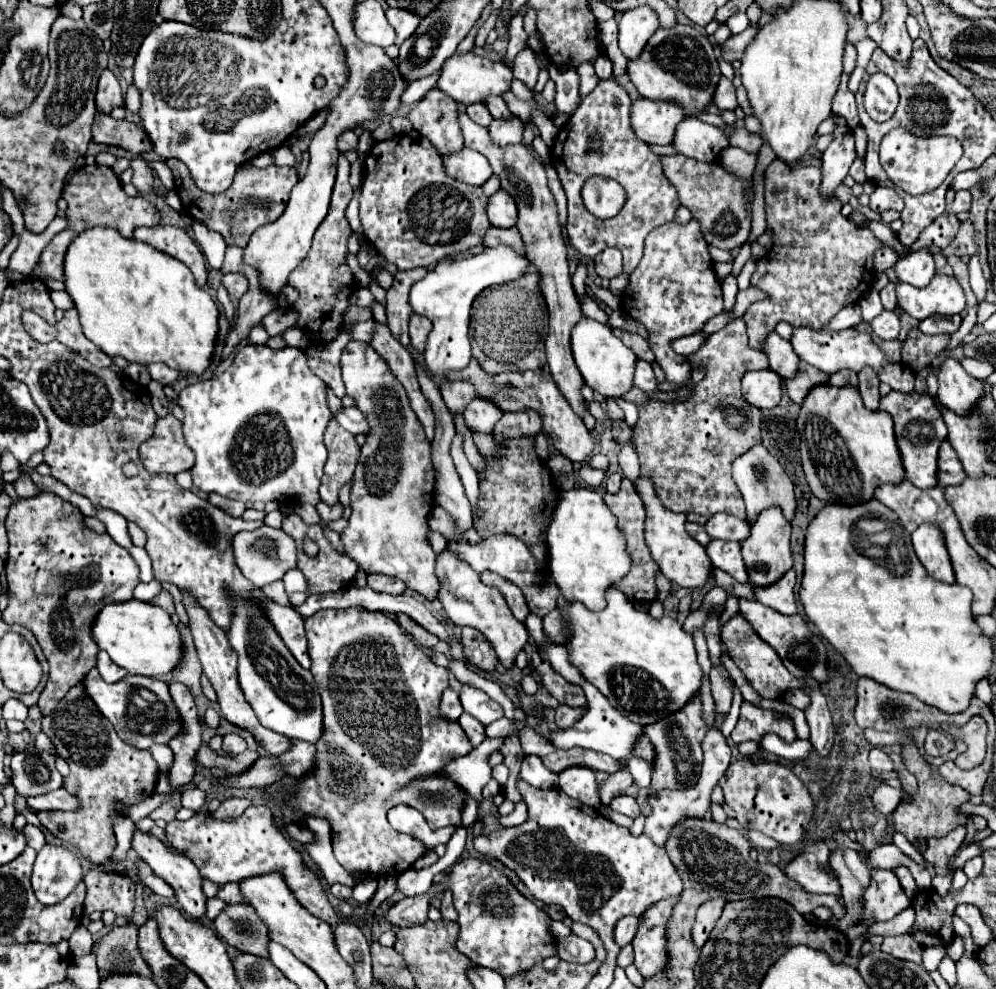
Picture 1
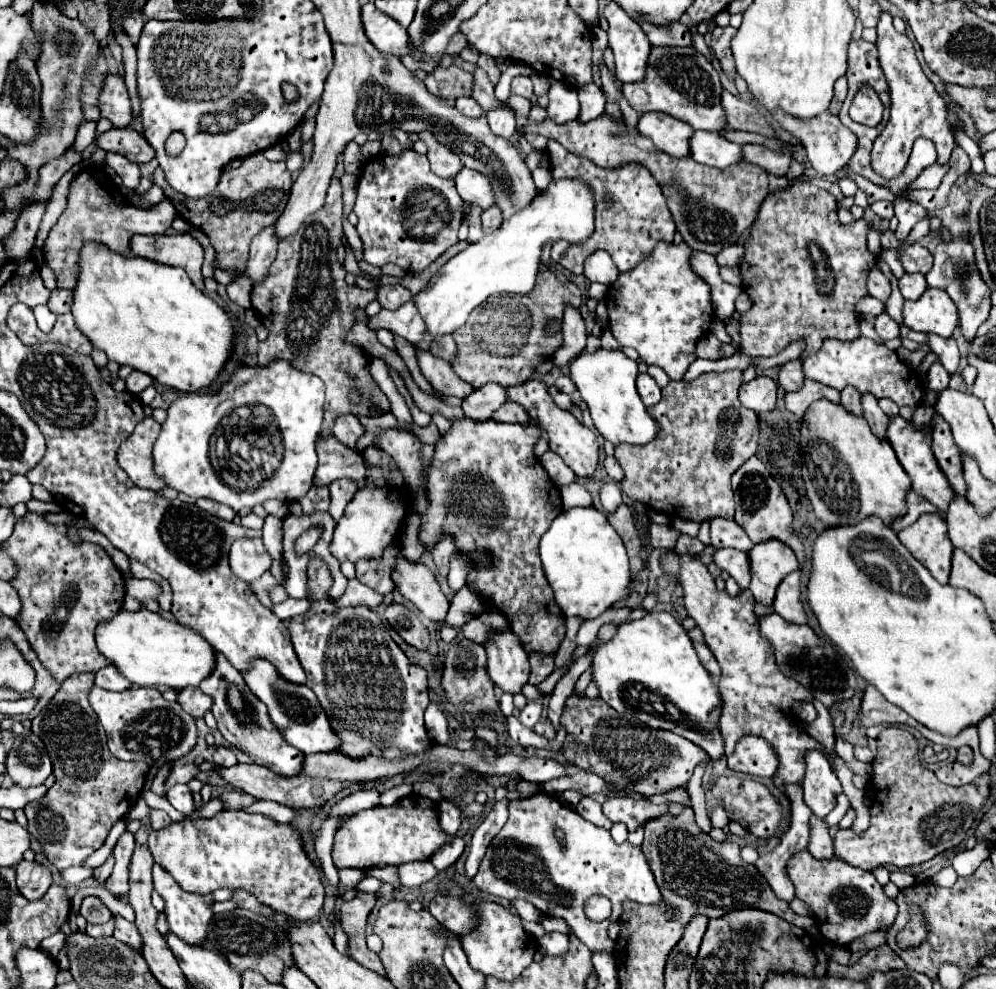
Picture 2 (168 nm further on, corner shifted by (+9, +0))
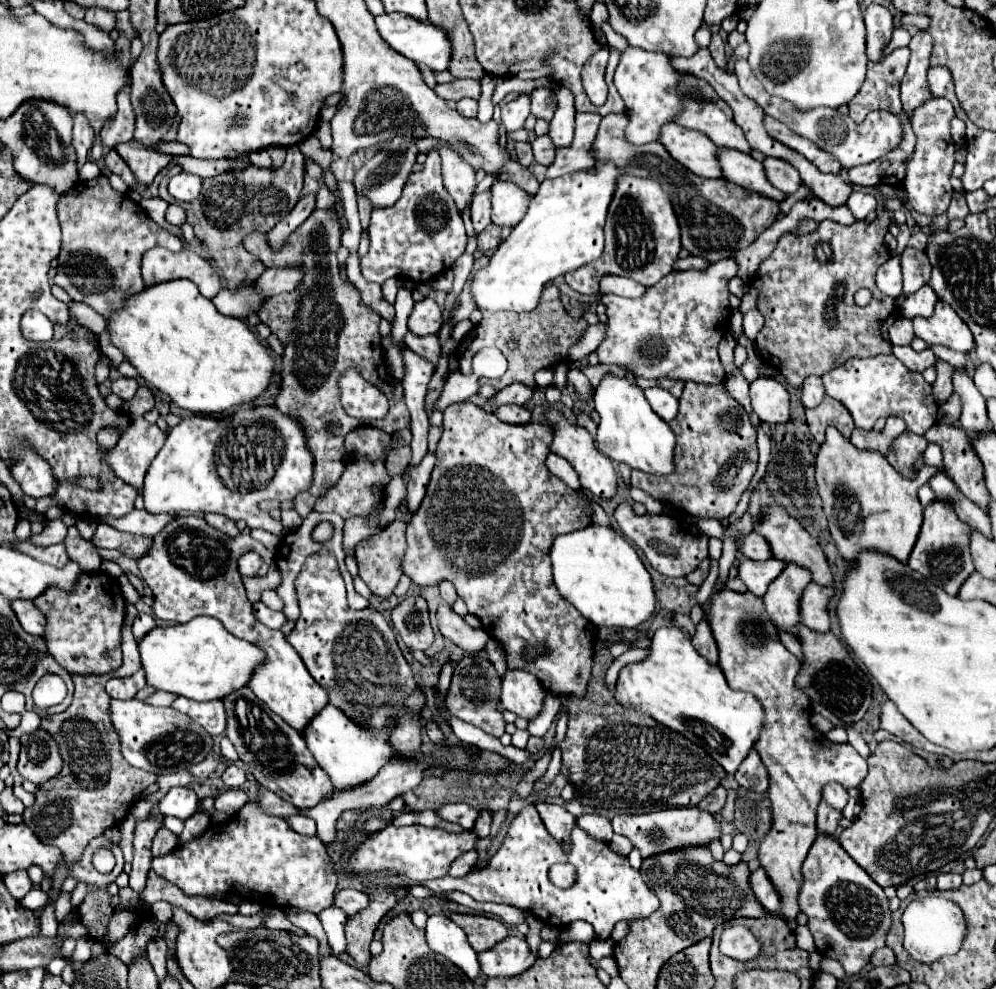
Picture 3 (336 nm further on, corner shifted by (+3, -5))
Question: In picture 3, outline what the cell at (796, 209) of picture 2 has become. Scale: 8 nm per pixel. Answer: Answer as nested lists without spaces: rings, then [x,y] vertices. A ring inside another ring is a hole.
[[[883,210],[873,222],[863,220],[851,226],[841,226],[825,220],[813,234],[801,238],[795,234],[783,234],[773,254],[759,266],[755,278],[751,280],[751,286],[759,290],[757,308],[765,316],[765,326],[757,334],[755,346],[759,348],[761,362],[773,366],[787,380],[789,386],[801,388],[807,376],[813,374],[823,376],[825,372],[837,368],[837,364],[843,364],[843,360],[849,358],[891,354],[893,344],[889,342],[887,330],[895,322],[895,314],[899,318],[899,310],[895,306],[895,298],[885,296],[875,285],[877,268],[891,258],[889,250],[883,244],[883,238],[889,232],[889,224],[891,224],[891,214],[887,210]],[[865,286],[867,290],[871,290],[871,302],[865,308],[861,308],[855,304],[853,296],[857,290]],[[829,304],[833,308],[833,326],[829,326],[825,320]]]

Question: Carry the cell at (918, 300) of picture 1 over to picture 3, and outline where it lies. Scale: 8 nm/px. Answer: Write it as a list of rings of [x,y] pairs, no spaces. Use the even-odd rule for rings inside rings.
[[[937,302],[935,314],[931,318],[915,318],[913,320],[915,334],[927,344],[941,344],[957,352],[975,350],[975,340],[969,326],[957,316],[953,308],[945,302]]]

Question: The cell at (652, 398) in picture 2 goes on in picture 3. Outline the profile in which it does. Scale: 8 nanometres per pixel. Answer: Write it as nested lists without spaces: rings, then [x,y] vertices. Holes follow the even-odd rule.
[[[659,386],[645,390],[645,398],[647,398],[647,402],[651,404],[653,412],[655,412],[657,416],[661,416],[665,422],[671,422],[671,420],[677,416],[677,408],[679,408],[677,400],[675,400],[669,392],[661,390]]]

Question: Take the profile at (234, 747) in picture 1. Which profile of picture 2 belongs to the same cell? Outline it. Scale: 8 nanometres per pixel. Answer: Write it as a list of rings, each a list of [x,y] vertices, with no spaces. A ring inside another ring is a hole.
[[[215,747],[215,753],[213,753],[213,761],[217,765],[223,765],[223,767],[231,767],[237,763],[237,757],[233,753],[231,747]]]

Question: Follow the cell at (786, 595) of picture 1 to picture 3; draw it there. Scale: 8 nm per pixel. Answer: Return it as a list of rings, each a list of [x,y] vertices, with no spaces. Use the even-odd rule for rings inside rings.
[[[809,584],[801,598],[801,622],[817,632],[829,632],[831,620],[827,614],[827,604],[833,598],[833,588],[819,584]]]

